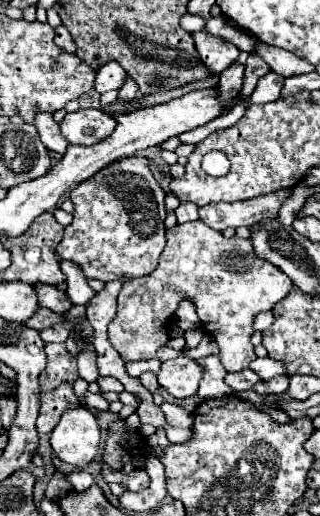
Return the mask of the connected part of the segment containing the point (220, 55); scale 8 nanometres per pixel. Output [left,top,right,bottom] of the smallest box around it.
[194,32,240,72]

